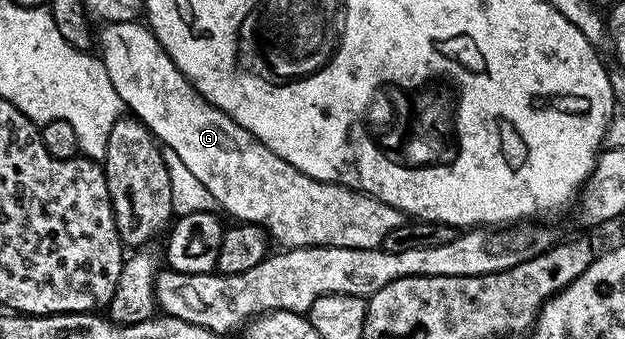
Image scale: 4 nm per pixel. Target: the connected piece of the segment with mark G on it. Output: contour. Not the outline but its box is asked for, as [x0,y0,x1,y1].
[97,21,405,249]

